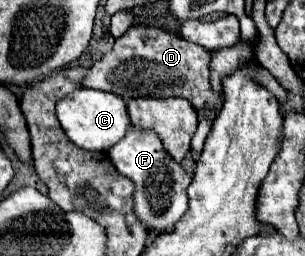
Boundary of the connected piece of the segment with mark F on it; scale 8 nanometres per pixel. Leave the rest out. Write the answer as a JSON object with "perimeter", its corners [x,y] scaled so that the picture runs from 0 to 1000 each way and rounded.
{"perimeter":[[[426,492],[413,531],[380,555],[361,586],[354,609],[380,664],[426,695],[439,711],[439,828],[452,859],[511,914],[551,914],[570,906],[577,867],[597,859],[597,844],[616,828],[616,727],[630,695],[610,680],[597,641],[564,625],[564,609],[544,594],[531,539],[511,531],[505,508],[492,500],[452,500]]]}

